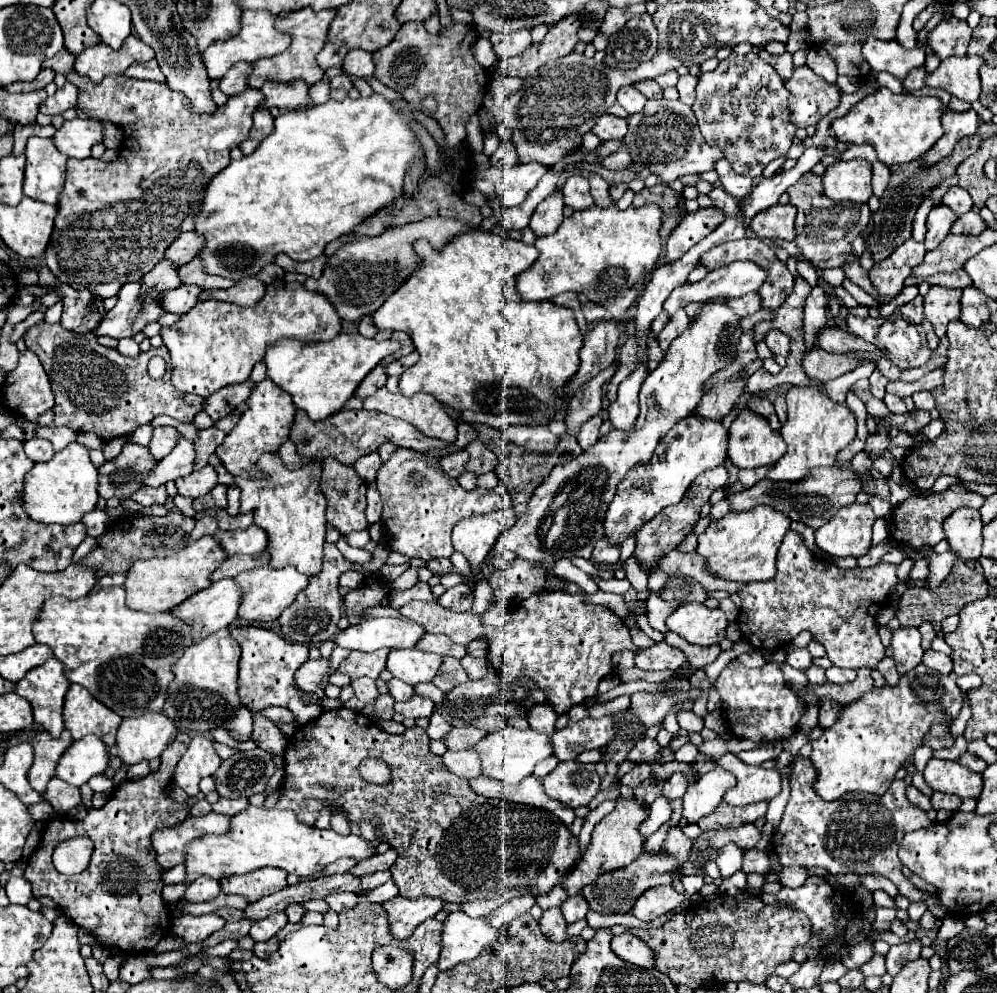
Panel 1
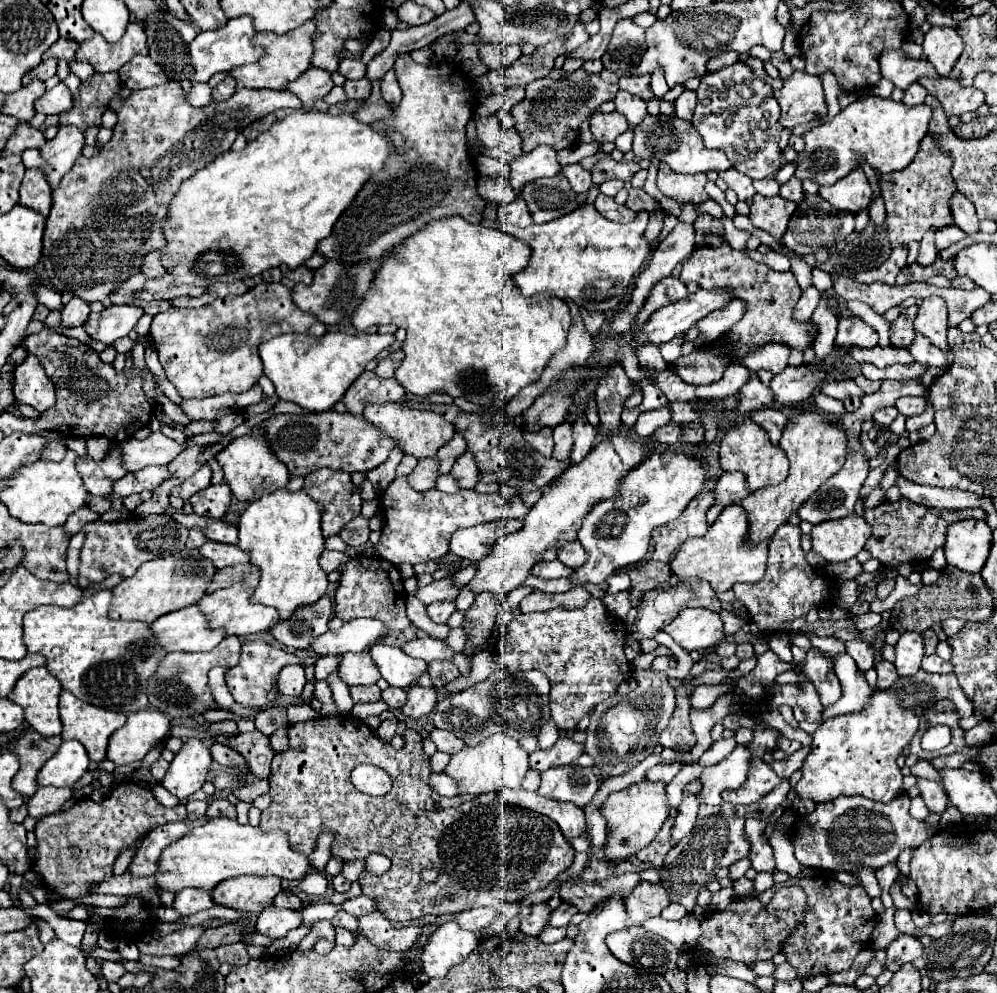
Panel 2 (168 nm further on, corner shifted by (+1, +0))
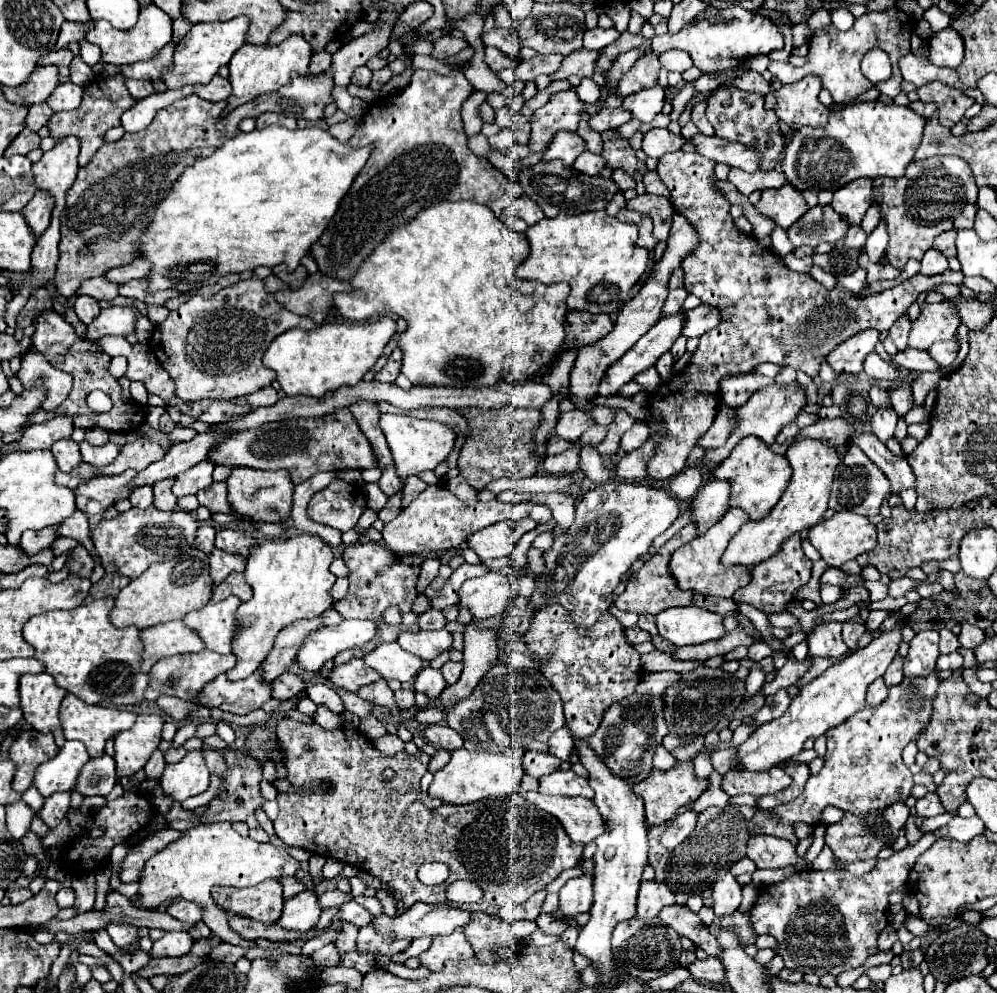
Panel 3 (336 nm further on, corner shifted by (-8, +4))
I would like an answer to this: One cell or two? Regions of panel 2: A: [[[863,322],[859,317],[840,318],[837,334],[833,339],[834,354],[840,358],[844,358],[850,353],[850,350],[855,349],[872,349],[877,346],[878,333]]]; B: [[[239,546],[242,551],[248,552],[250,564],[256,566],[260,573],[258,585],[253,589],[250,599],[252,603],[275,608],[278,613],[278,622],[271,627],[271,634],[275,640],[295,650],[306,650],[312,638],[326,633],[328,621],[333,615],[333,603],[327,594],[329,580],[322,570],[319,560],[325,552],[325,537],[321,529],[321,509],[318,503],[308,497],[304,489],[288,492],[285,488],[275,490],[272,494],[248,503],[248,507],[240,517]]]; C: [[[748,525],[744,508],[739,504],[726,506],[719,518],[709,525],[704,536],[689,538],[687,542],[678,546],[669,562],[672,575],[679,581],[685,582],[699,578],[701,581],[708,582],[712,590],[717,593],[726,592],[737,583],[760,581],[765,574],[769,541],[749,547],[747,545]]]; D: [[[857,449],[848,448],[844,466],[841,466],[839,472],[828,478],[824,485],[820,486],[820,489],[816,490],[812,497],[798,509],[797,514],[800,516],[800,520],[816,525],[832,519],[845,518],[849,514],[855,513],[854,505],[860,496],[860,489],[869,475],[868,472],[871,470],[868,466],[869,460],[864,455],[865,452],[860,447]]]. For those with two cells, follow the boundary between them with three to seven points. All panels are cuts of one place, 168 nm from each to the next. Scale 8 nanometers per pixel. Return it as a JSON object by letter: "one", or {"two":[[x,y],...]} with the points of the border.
{"A":"one","B":{"two":[[326,593],[314,603],[301,606],[290,617],[279,621]]},"C":"one","D":"one"}

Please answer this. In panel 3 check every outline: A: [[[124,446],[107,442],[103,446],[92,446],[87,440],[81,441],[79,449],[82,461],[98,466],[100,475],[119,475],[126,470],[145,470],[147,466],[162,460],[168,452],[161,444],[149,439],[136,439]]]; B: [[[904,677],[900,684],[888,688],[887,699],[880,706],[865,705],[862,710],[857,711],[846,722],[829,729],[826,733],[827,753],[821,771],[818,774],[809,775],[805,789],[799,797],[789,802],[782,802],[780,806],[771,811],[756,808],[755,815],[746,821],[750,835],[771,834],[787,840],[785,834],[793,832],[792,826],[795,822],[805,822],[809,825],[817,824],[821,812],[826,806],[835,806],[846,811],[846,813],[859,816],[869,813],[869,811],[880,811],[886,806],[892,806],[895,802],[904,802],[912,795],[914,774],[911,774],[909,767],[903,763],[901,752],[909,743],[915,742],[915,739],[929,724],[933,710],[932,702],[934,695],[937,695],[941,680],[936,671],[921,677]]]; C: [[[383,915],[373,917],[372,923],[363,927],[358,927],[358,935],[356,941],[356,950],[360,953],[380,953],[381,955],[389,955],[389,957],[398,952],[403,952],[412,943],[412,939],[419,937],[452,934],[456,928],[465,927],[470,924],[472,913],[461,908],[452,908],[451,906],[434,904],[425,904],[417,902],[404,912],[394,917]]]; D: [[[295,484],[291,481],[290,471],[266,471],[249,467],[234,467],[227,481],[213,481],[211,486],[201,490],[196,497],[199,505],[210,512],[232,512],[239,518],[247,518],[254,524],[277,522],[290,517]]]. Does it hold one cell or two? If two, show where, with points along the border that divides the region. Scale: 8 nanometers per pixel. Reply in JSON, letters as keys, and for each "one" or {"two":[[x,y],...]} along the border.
{"A":{"two":[[122,446],[110,463],[99,468]]},"B":"one","C":{"two":[[372,922],[379,932],[386,932],[399,938],[409,937],[411,939]]},"D":{"two":[[226,481],[227,498],[231,511]]}}

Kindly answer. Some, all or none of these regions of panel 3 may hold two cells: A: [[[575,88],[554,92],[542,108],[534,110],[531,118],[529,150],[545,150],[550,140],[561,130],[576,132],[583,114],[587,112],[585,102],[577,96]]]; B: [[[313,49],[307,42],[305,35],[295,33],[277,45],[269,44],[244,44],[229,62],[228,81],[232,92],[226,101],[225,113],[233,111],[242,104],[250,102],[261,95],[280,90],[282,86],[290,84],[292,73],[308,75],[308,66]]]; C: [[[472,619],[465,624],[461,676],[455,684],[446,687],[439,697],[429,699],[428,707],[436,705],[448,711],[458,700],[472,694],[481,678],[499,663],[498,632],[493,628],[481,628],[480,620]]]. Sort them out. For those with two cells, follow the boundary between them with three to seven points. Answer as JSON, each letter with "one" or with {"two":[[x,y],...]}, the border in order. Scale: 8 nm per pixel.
{"A":"one","B":"one","C":"one"}

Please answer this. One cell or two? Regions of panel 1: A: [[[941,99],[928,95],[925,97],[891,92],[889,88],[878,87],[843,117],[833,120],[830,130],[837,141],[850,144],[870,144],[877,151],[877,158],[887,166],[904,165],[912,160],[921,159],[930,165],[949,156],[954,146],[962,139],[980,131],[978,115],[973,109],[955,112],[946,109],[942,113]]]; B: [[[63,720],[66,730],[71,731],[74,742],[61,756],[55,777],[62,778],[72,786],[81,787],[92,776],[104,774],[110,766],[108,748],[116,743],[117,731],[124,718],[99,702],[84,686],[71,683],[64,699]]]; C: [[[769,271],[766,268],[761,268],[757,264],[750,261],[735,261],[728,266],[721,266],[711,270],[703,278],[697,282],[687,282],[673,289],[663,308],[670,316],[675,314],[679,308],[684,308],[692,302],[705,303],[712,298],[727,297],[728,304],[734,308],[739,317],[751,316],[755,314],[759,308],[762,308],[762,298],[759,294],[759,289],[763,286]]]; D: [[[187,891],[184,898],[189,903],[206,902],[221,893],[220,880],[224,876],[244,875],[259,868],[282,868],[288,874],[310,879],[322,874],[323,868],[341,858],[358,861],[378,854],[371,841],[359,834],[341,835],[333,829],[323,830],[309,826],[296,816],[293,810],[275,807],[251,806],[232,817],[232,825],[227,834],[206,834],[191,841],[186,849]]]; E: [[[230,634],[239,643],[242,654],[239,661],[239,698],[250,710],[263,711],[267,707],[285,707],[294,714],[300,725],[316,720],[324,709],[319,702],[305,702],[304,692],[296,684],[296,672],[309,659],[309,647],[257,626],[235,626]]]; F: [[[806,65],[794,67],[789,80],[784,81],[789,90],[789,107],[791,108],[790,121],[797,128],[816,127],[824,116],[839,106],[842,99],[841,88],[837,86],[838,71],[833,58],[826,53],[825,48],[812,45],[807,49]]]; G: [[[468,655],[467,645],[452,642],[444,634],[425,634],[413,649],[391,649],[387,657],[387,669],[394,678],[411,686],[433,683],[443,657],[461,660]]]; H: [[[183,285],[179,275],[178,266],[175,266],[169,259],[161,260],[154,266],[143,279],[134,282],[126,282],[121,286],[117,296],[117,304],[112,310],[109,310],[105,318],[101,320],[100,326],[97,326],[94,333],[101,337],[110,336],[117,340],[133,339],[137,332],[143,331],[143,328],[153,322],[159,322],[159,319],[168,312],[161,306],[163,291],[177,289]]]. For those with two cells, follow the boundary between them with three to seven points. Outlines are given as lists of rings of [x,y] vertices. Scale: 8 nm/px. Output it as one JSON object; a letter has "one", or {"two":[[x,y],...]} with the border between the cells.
{"A":{"two":[[942,113],[940,118],[943,131],[942,136],[919,158]]},"B":{"two":[[74,741],[84,735],[94,733],[108,747]]},"C":{"two":[[758,291],[732,297],[729,300]]},"D":{"two":[[219,881],[215,877],[203,874],[193,879],[188,885]]},"E":"one","F":{"two":[[806,65],[827,81],[836,83]]},"G":{"two":[[414,647],[440,653],[444,656]]},"H":{"two":[[142,279],[141,285],[144,290],[153,288],[162,291]]}}

